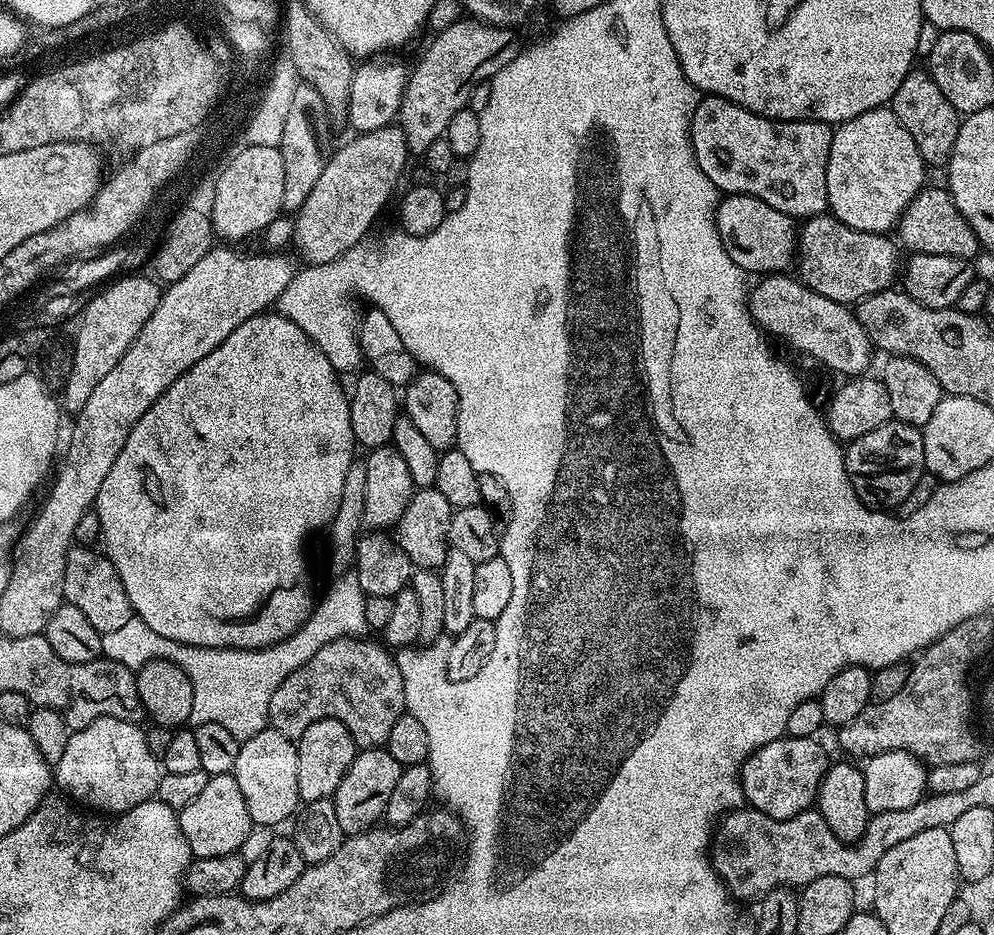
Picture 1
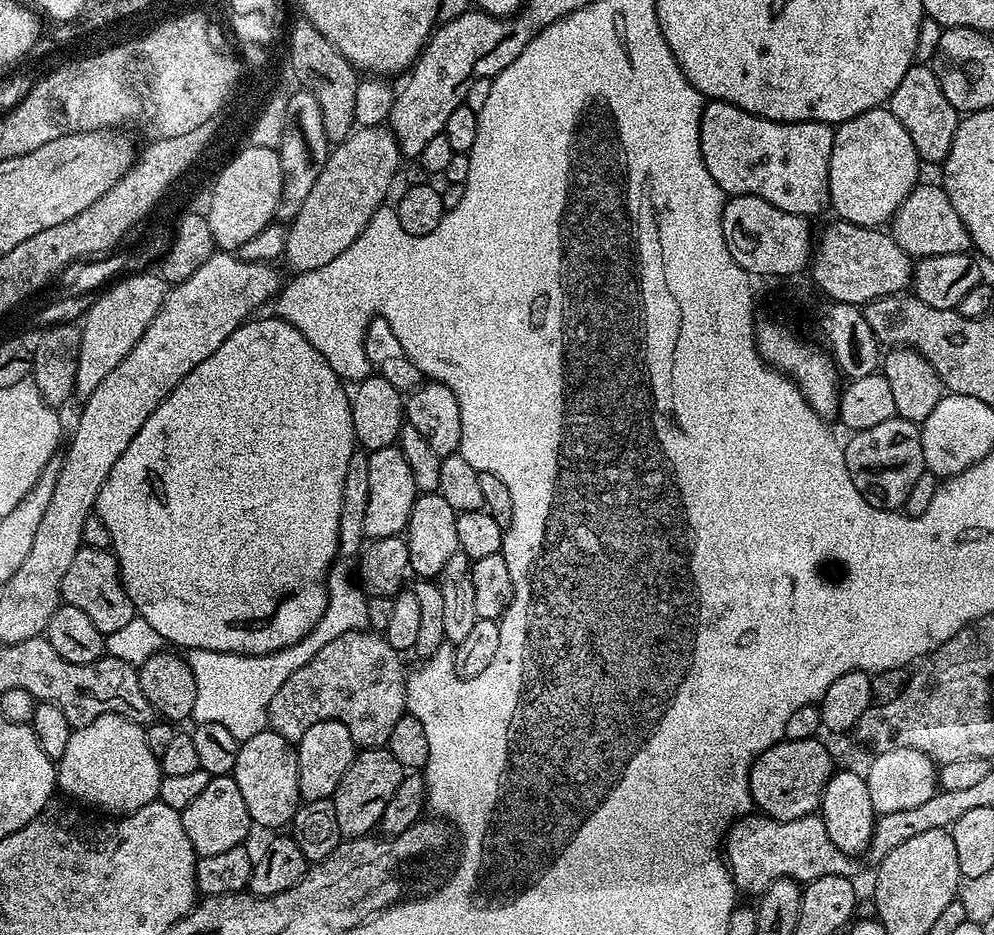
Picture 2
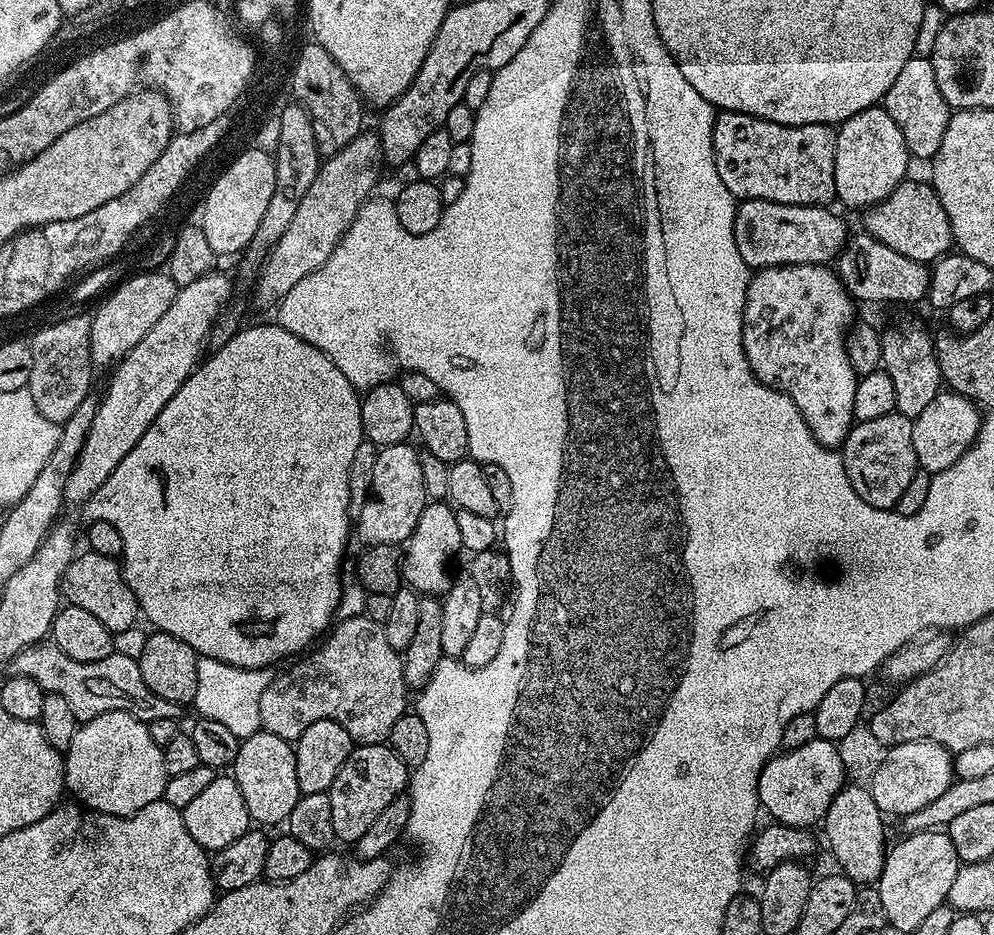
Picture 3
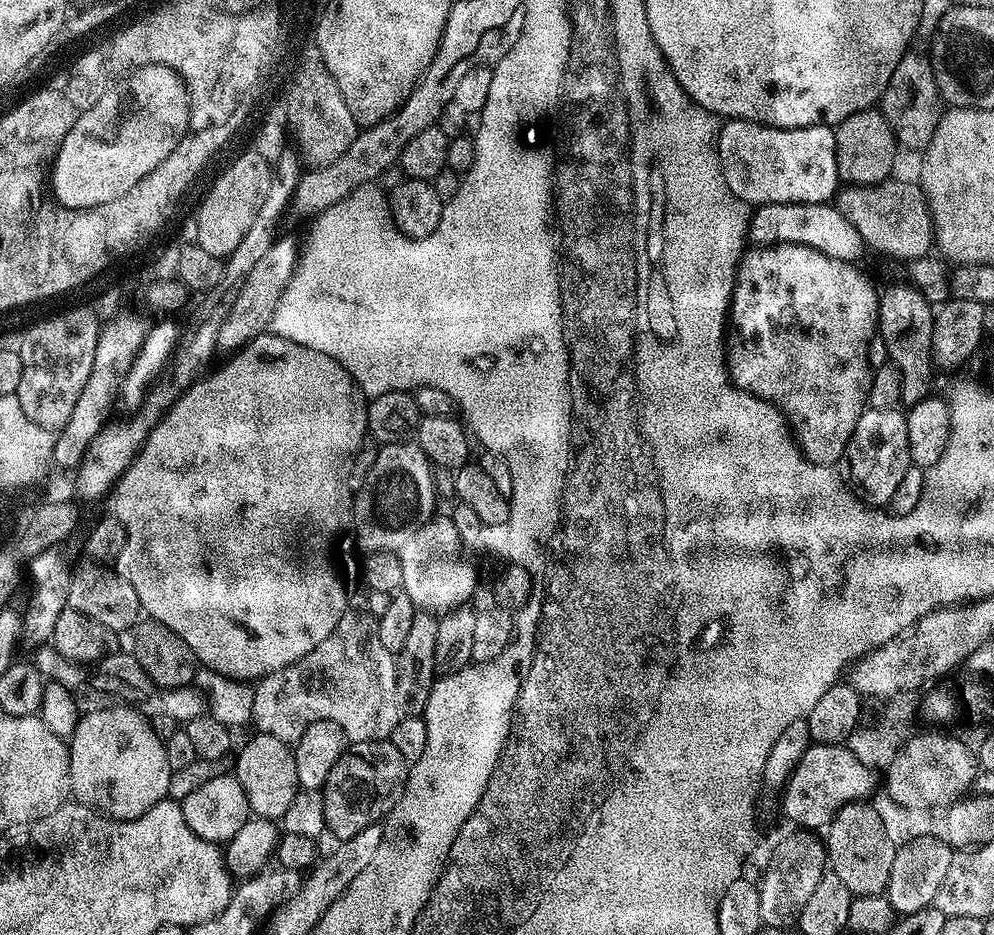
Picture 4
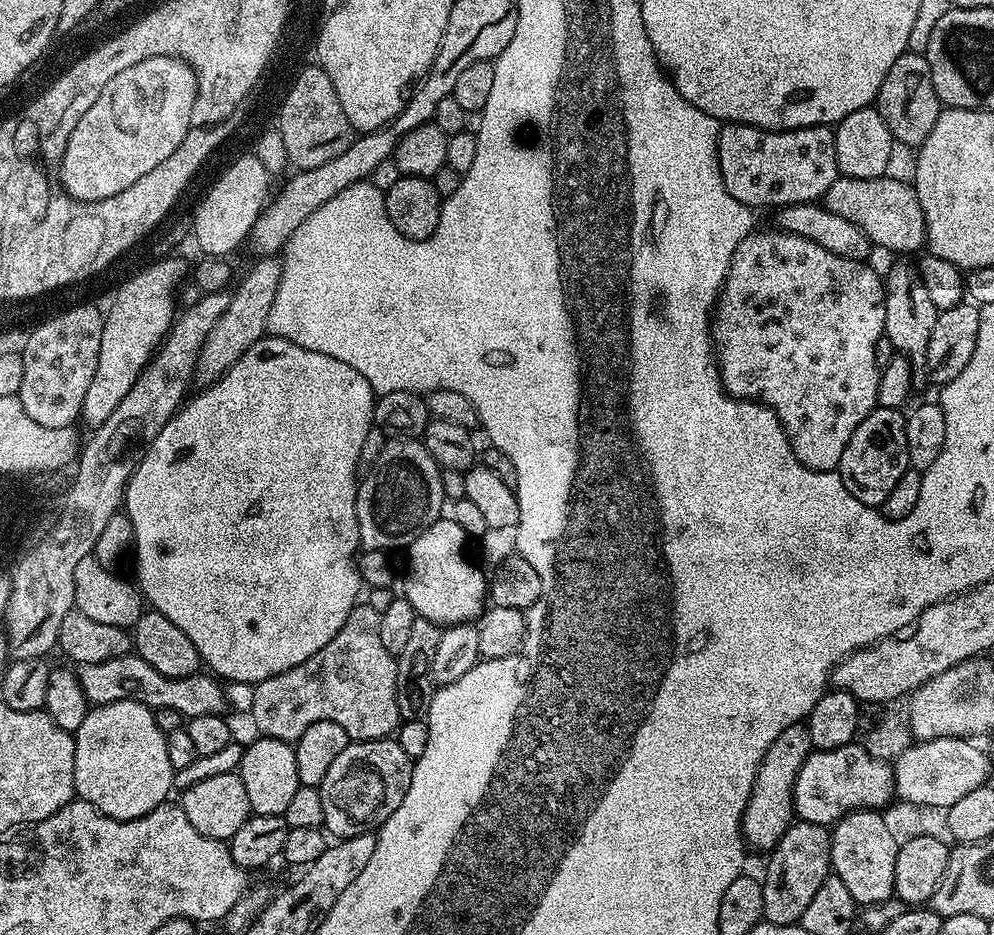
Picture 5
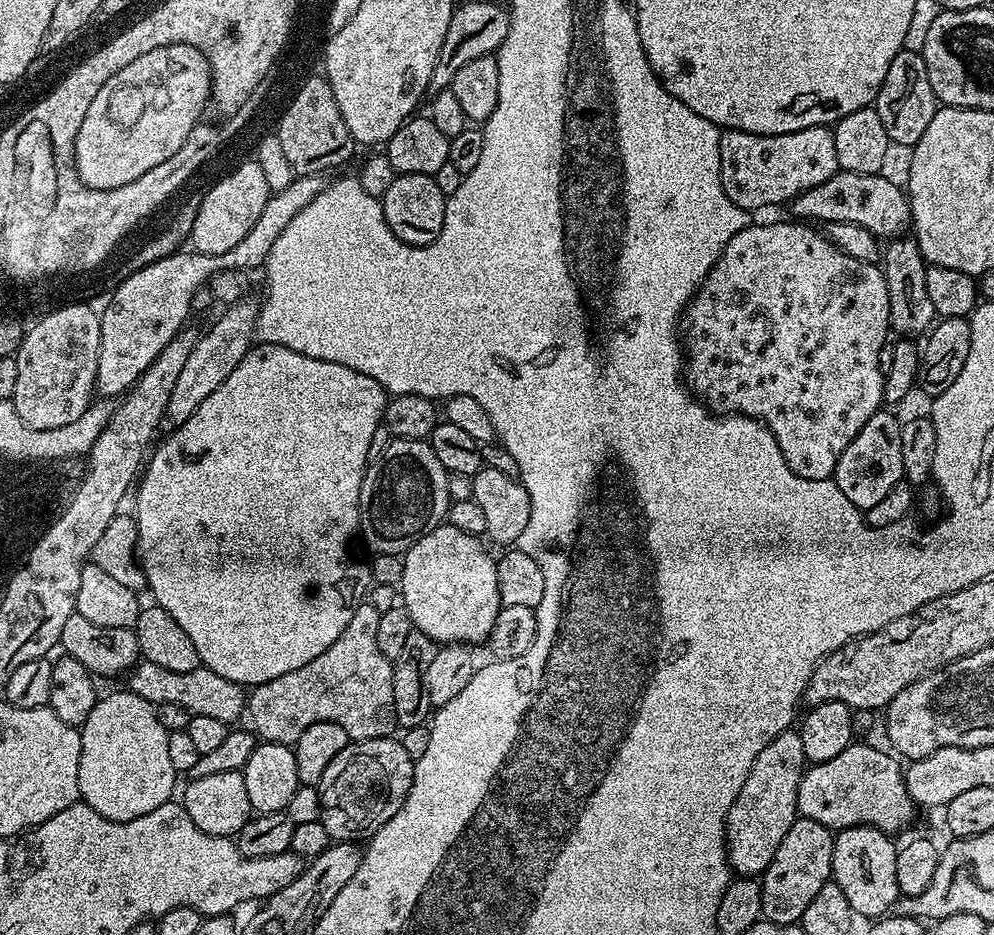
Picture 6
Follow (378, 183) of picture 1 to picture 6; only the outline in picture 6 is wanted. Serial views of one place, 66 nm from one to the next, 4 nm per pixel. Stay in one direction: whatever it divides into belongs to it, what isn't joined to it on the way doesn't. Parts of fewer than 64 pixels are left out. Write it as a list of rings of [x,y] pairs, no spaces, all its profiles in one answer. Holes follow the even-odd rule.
[[[245,298],[237,304],[227,305],[221,312],[224,313],[213,322],[212,329],[197,339],[194,350],[190,350],[190,358],[186,358],[186,366],[182,366],[178,374],[178,382],[174,382],[170,402],[166,402],[164,411],[165,429],[182,426],[182,422],[186,422],[186,418],[190,418],[190,414],[194,414],[194,410],[198,410],[198,406],[202,406],[202,402],[210,398],[210,394],[214,394],[214,390],[218,390],[226,378],[230,378],[238,362],[242,362],[249,348],[253,347],[260,304],[252,301],[252,298]]]

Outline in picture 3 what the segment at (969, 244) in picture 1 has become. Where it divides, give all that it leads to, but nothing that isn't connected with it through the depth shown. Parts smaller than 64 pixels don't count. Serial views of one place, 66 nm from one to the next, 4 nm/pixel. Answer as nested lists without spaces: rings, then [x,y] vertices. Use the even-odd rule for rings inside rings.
[[[904,179],[885,200],[873,204],[871,208],[863,213],[863,216],[863,231],[867,235],[878,238],[878,242],[886,242],[886,246],[890,246],[890,250],[898,250],[898,254],[906,254],[906,258],[914,258],[926,265],[931,265],[939,260],[954,244],[950,218],[946,218],[946,210],[942,210],[942,202],[931,184]]]

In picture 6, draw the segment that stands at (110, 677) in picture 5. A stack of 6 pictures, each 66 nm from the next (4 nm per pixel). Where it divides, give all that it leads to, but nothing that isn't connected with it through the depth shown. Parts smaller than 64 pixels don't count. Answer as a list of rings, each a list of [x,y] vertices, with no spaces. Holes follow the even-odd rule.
[[[141,659],[136,667],[127,673],[127,691],[138,694],[138,698],[146,698],[154,705],[162,702],[178,702],[193,716],[218,718],[218,722],[231,725],[232,720],[243,717],[246,712],[246,692],[241,685],[230,682],[230,678],[222,678],[222,674],[214,674],[214,670],[198,667],[186,670],[186,674],[178,674],[178,670],[162,670],[162,666],[154,666],[154,662]]]

